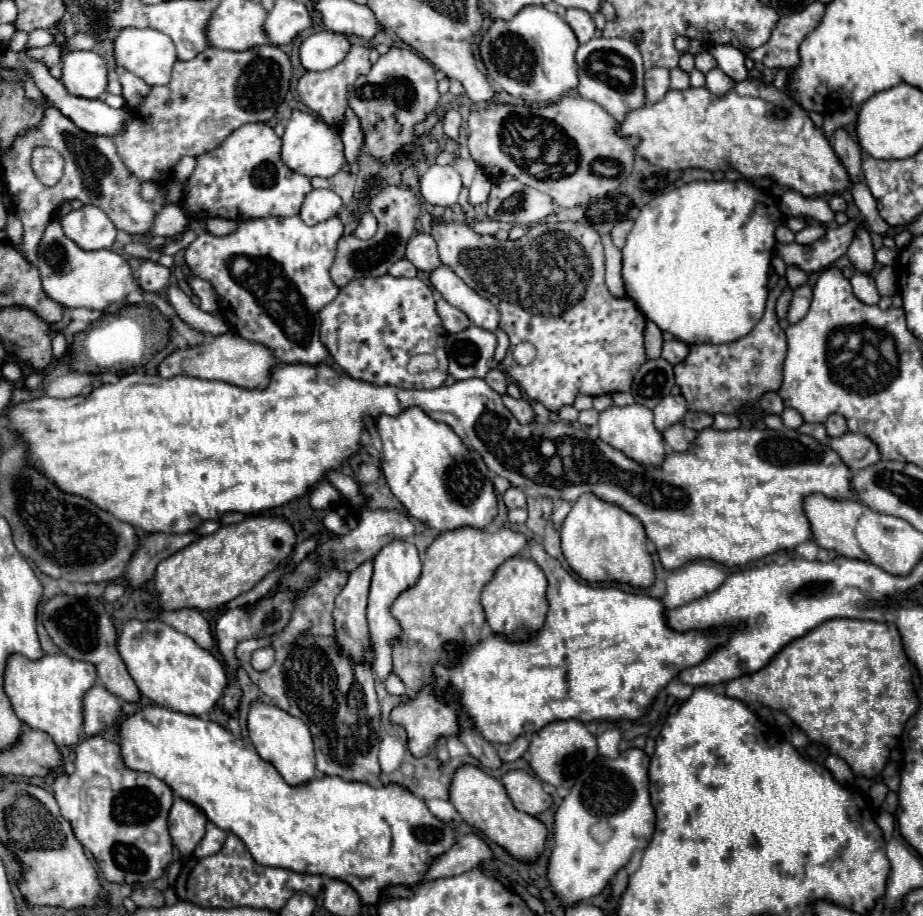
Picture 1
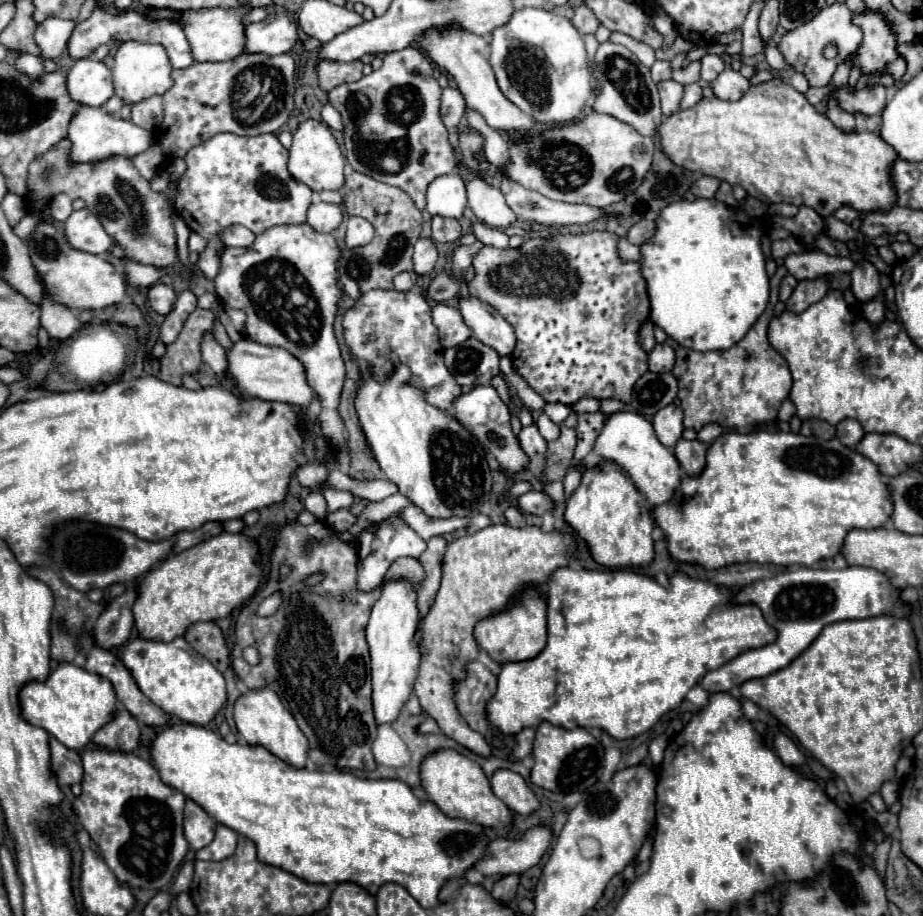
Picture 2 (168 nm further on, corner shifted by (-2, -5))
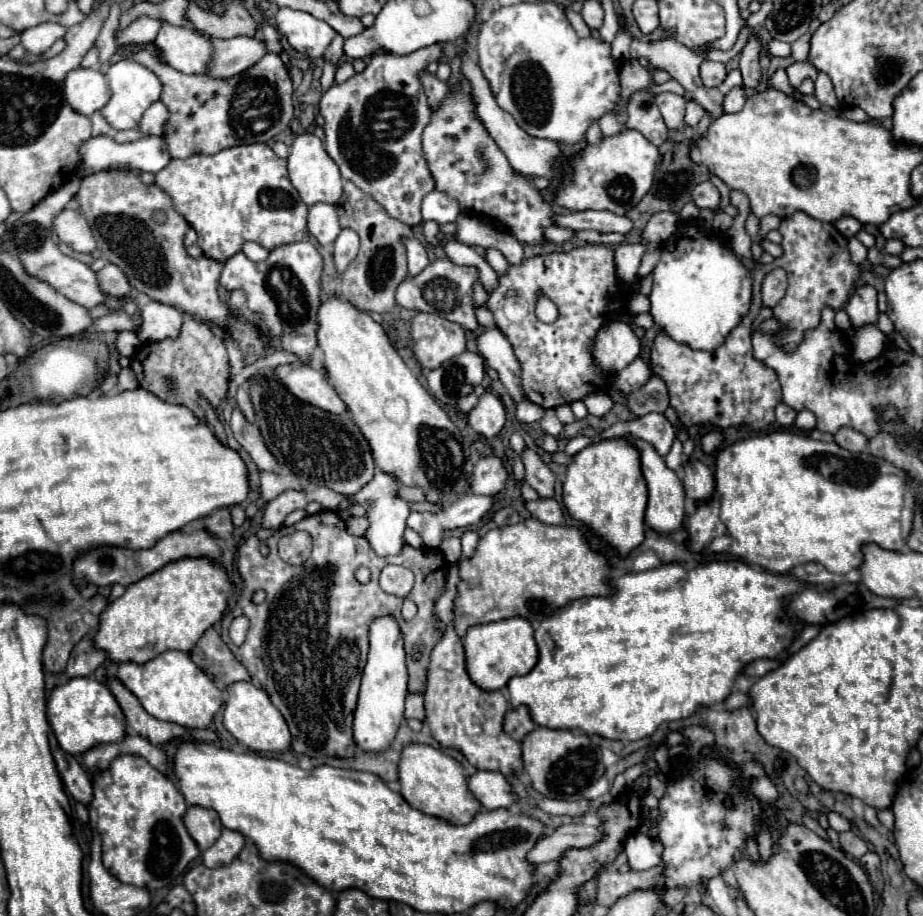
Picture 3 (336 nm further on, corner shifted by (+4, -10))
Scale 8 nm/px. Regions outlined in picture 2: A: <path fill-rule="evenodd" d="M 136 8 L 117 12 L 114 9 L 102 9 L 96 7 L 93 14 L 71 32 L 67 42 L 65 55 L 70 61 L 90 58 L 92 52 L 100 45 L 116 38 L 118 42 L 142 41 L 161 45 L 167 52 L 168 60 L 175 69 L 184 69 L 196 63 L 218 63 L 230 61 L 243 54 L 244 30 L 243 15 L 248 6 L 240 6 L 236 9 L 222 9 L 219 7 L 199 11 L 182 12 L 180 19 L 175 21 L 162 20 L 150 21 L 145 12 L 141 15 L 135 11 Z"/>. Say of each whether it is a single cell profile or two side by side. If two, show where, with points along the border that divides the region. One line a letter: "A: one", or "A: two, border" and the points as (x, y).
A: two, border (178, 20), (189, 45), (190, 56), (194, 61)

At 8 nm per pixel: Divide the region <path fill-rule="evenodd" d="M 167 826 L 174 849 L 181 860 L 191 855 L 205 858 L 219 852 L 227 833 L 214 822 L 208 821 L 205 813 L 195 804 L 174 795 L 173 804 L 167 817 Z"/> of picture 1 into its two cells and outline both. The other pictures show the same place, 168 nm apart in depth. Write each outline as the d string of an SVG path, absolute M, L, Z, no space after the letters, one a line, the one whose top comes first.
M174 795L167 817L167 826L174 849L179 851L181 860L186 860L193 855L195 847L206 832L207 821L205 813L195 804Z
M207 821L206 832L197 847L195 847L193 855L197 858L205 858L219 852L223 843L225 843L226 836L225 830L221 830L214 822Z

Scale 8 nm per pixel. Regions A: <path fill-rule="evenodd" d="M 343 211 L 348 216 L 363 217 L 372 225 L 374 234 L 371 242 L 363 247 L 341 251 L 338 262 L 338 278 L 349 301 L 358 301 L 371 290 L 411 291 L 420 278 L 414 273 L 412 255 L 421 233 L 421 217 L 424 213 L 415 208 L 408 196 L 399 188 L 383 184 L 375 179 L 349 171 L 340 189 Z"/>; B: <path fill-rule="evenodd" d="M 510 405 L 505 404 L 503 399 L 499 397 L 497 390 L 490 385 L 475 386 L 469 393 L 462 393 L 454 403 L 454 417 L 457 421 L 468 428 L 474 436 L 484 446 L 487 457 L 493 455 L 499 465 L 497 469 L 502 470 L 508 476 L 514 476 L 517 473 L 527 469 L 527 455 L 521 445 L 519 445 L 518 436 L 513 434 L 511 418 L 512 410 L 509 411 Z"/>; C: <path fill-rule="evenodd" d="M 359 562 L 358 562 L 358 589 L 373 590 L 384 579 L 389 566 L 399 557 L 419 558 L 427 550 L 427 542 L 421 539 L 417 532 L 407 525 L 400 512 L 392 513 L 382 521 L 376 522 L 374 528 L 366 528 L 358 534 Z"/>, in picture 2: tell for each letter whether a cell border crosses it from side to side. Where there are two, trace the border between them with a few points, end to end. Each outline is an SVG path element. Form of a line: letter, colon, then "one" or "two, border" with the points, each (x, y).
A: two, border (413, 271), (400, 272), (393, 280), (394, 289)
B: one
C: one

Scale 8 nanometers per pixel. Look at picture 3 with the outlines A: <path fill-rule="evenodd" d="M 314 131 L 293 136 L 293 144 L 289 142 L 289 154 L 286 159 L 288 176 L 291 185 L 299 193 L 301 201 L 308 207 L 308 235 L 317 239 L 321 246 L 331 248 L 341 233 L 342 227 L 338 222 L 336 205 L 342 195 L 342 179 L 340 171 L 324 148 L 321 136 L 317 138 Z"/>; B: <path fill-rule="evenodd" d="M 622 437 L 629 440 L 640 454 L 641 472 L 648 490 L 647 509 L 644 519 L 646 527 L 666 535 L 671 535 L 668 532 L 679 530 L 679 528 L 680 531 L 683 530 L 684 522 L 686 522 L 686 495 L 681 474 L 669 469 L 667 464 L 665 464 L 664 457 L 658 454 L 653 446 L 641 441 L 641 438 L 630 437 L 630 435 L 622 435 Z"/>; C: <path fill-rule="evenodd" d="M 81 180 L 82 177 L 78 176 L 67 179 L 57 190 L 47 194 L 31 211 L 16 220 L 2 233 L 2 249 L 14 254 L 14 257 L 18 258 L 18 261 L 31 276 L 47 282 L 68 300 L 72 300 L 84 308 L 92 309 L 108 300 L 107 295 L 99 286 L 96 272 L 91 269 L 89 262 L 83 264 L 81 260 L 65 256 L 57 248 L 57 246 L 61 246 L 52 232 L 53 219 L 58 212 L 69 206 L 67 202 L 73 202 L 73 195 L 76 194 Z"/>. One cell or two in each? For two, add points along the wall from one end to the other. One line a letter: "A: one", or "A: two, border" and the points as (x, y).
A: two, border (335, 205), (318, 202), (308, 207)
B: one
C: one

